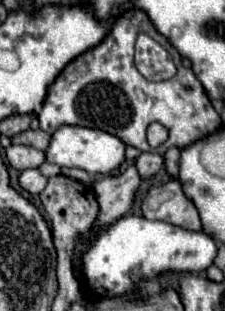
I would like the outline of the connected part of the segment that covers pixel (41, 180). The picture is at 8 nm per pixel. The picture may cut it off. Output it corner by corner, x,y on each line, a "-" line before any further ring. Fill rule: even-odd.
30,168
30,170
24,170
18,178
18,184
22,190
30,192
30,194
40,194
46,184
48,184
48,178
38,170
38,168

